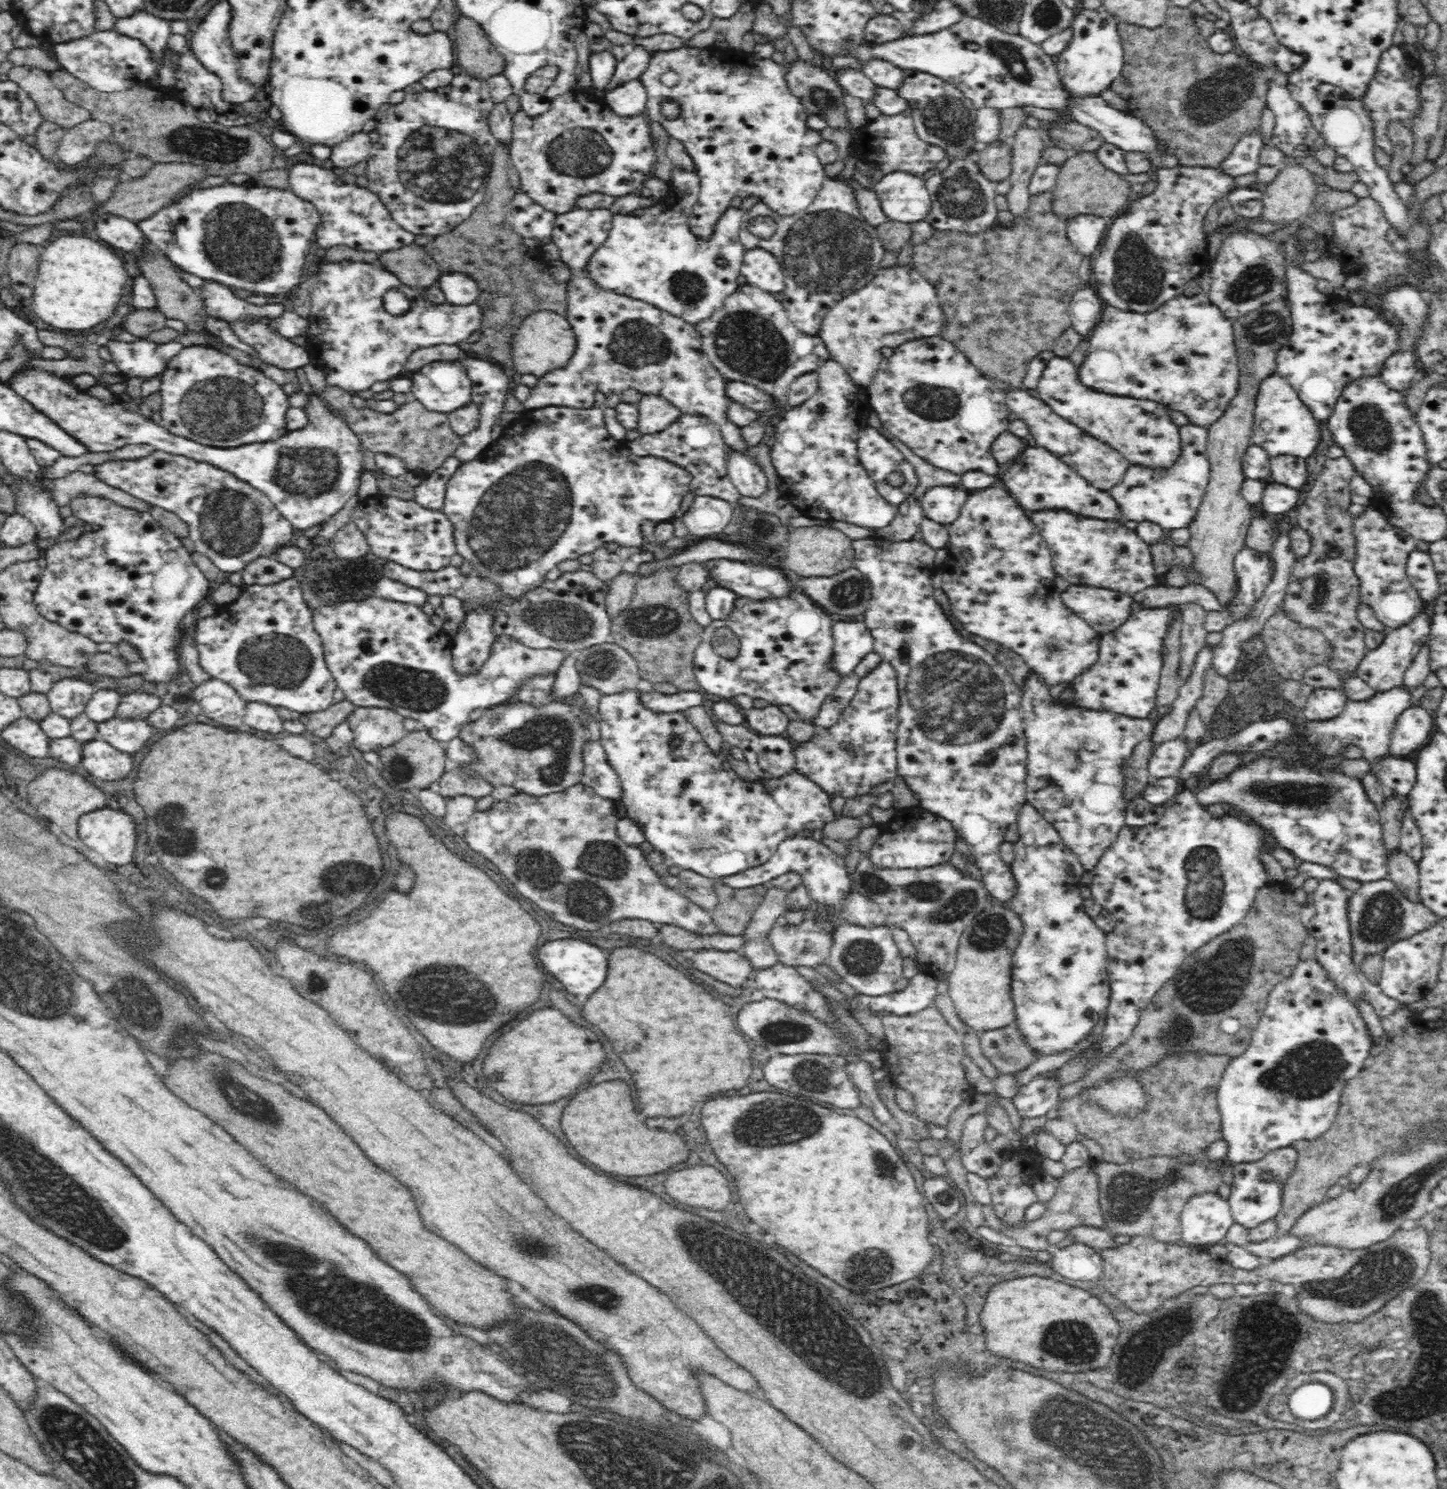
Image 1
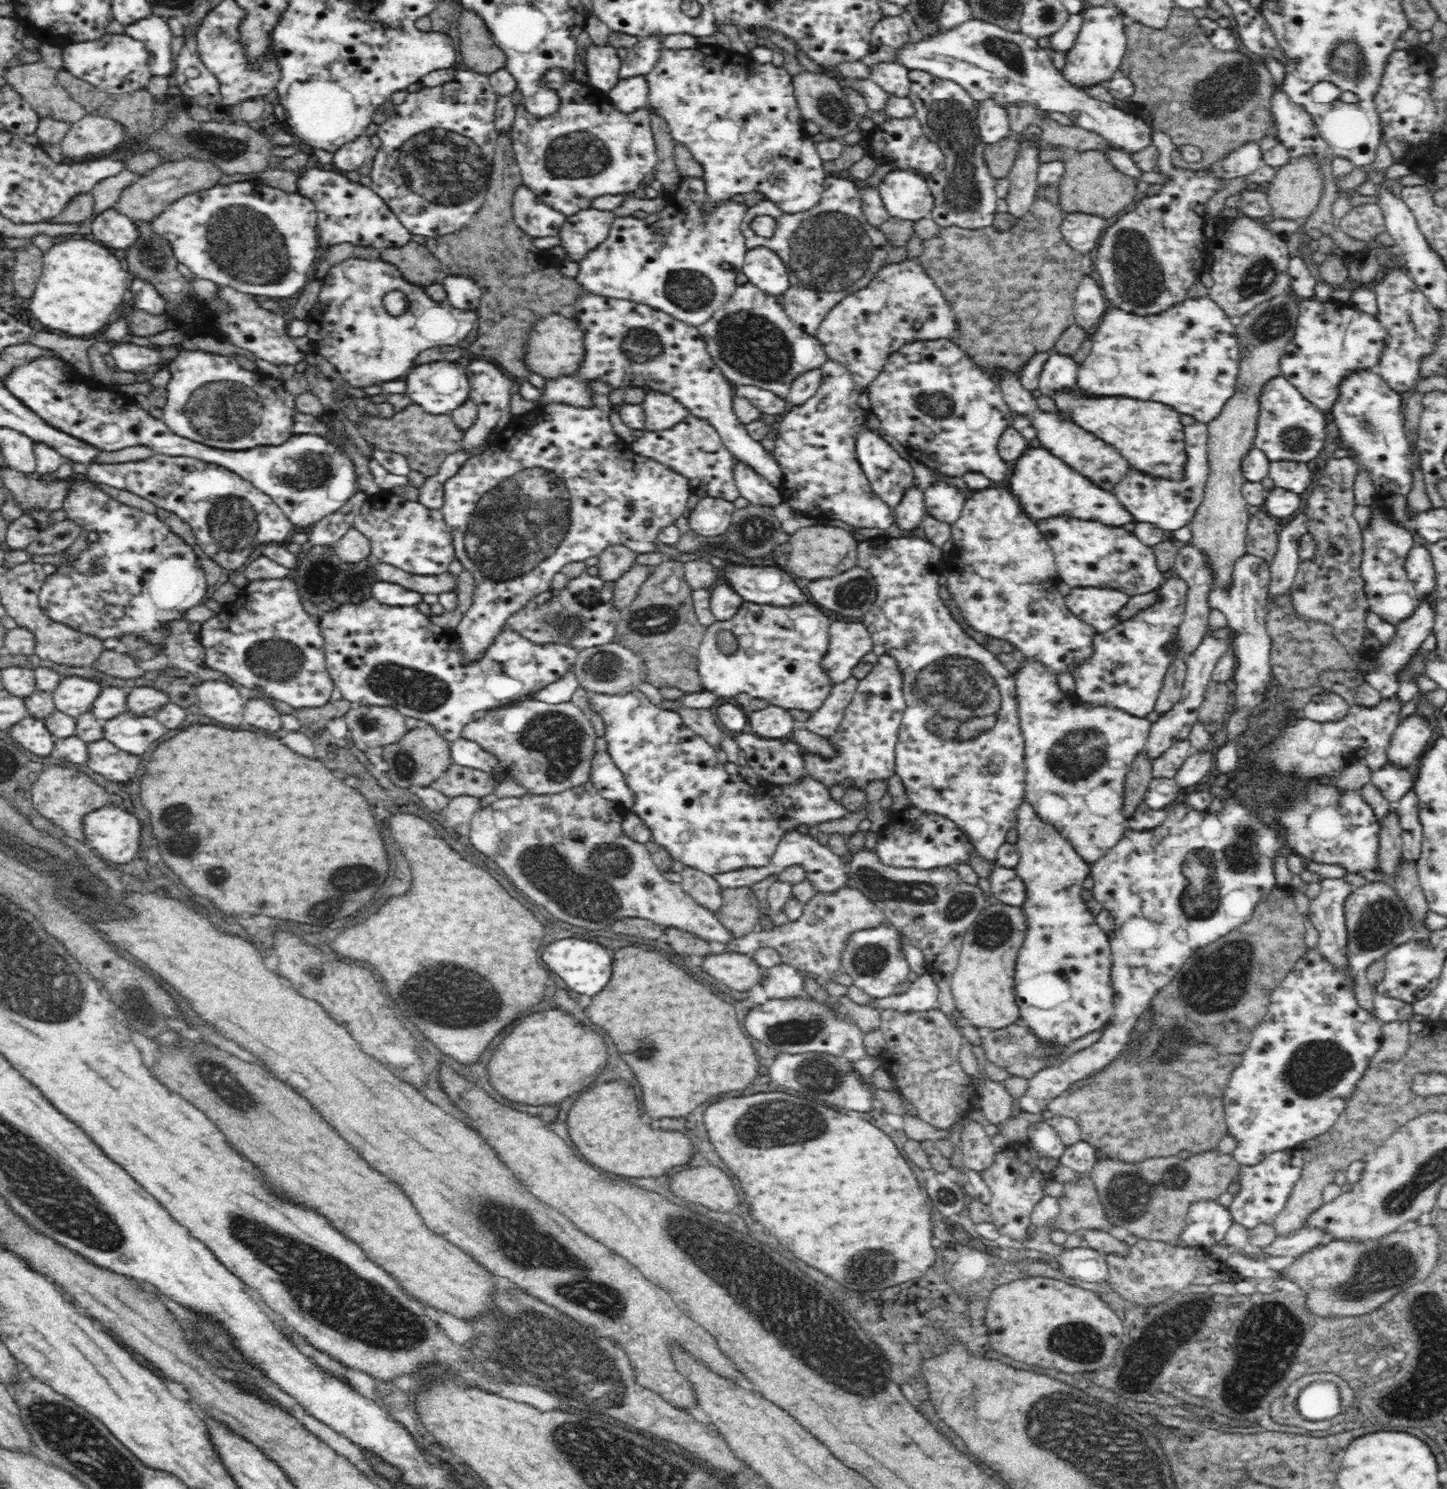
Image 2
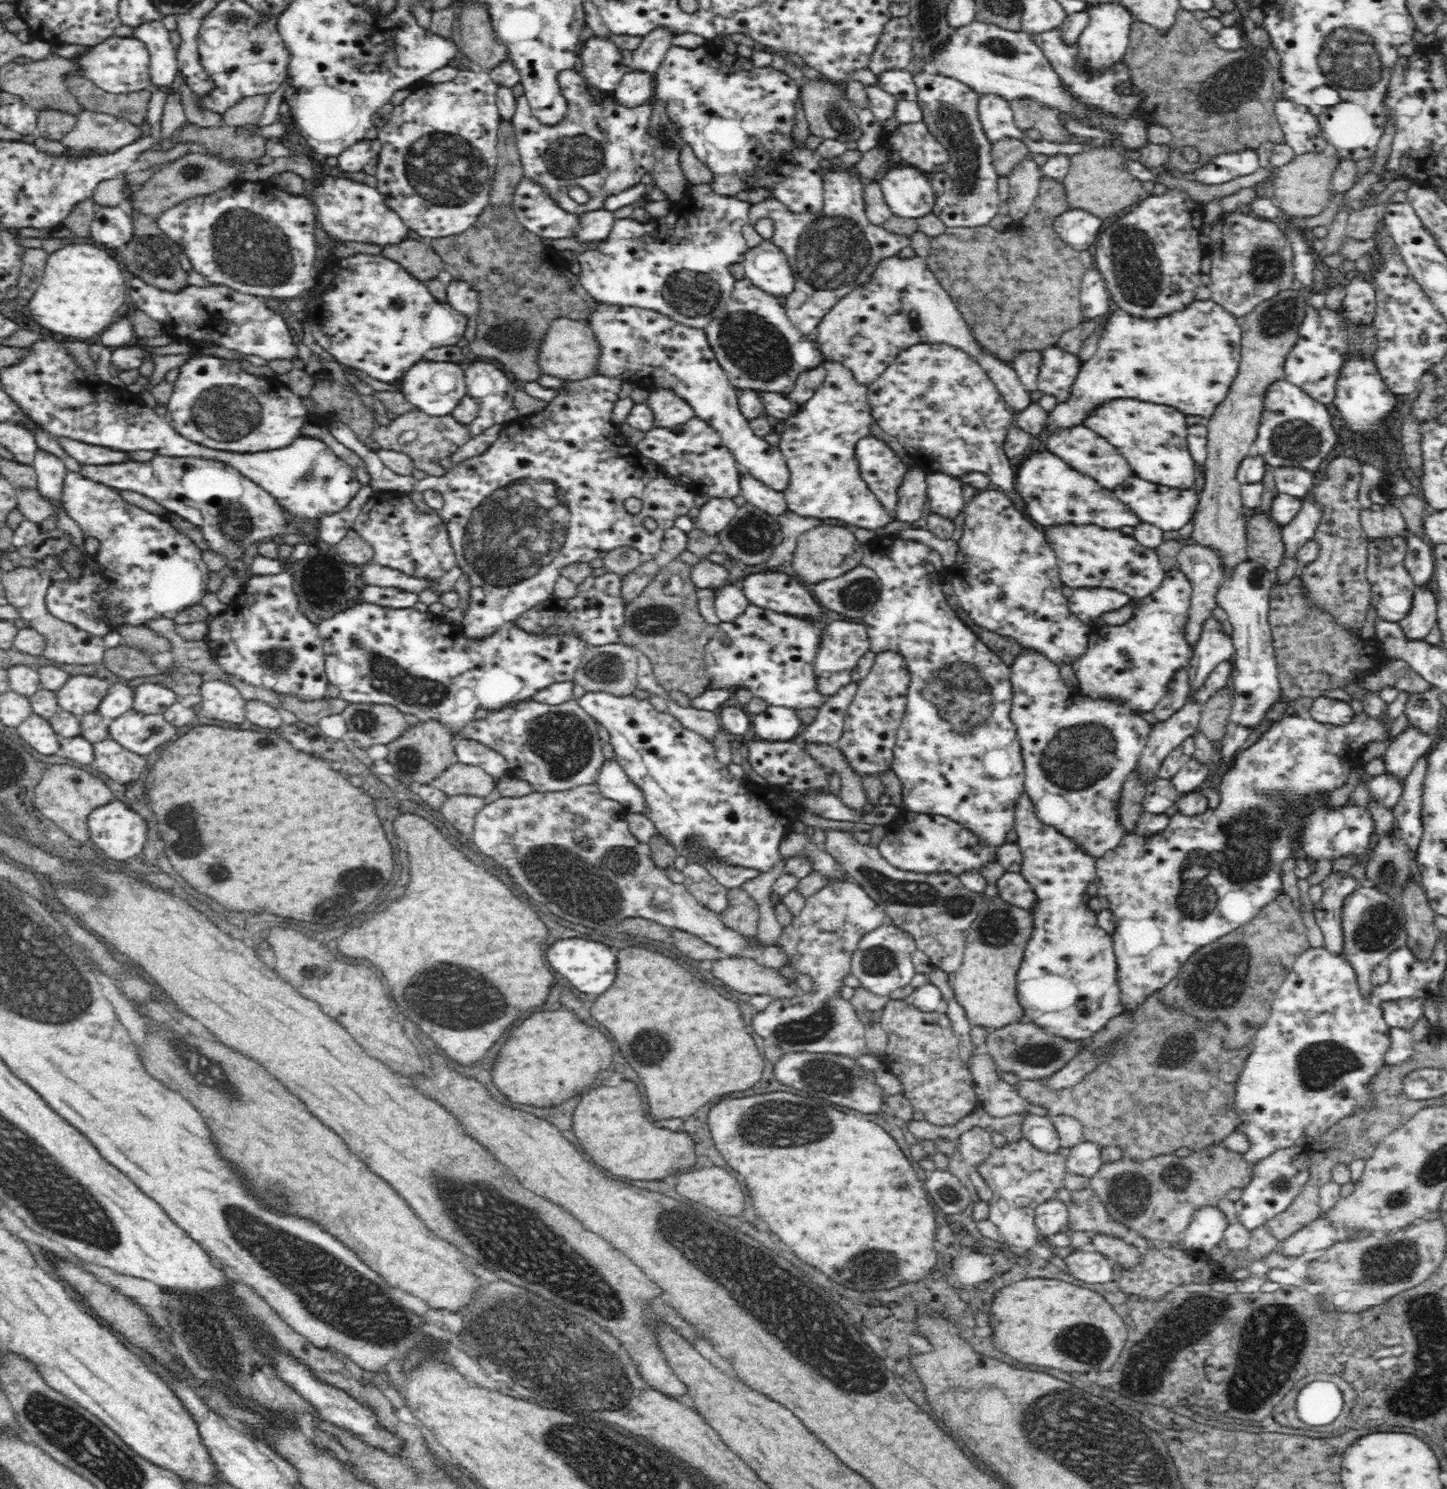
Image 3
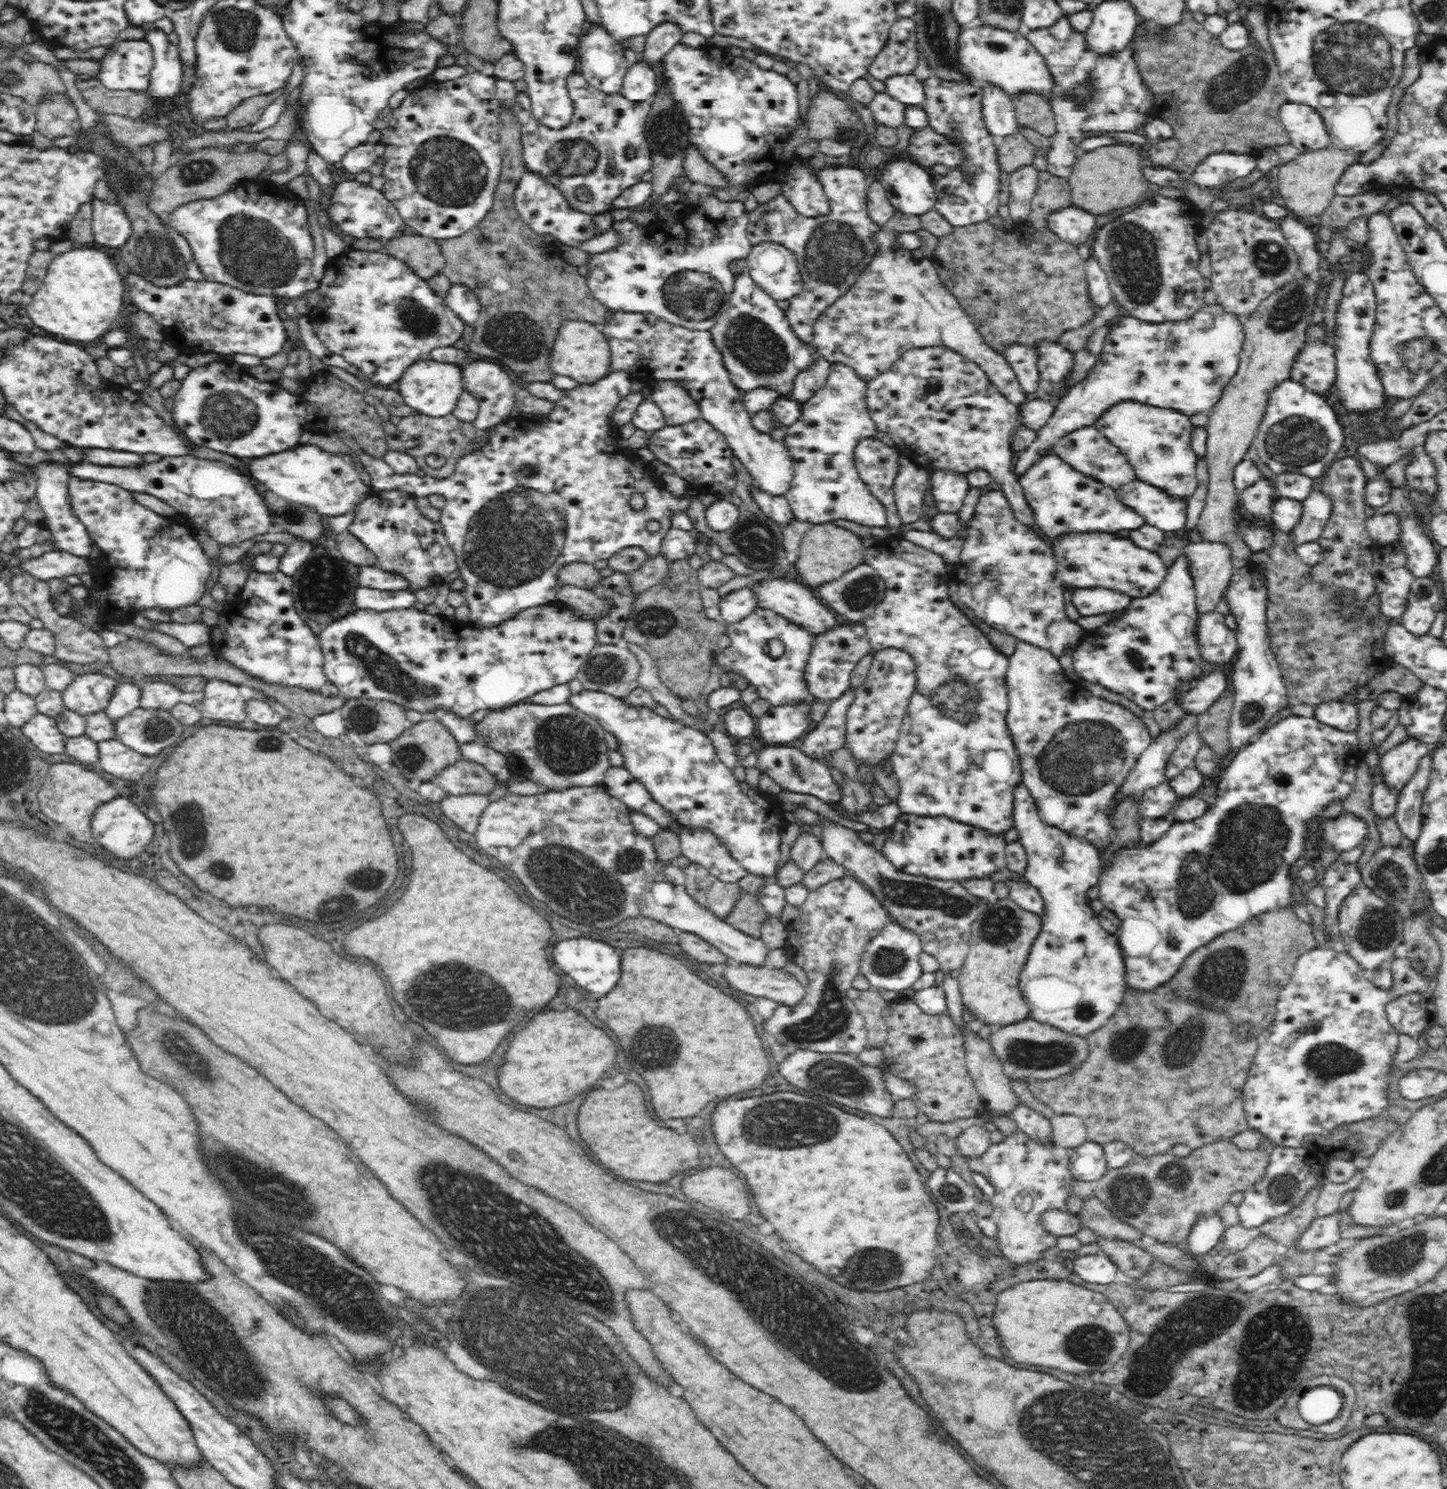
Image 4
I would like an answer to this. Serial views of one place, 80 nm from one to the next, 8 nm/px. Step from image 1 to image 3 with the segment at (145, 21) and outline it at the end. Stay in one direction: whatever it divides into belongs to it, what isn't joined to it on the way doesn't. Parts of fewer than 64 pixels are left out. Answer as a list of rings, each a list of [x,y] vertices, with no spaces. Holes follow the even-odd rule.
[[[161,20],[140,24],[133,28],[132,36],[146,43],[150,53],[149,76],[151,87],[172,92],[179,74],[176,46],[169,39],[169,31]]]

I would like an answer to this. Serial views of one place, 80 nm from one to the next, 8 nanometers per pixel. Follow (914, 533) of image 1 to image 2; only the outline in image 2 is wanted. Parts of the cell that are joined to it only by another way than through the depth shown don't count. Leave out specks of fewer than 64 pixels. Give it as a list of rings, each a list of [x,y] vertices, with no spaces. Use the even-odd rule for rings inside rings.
[[[914,480],[903,490],[900,502],[894,508],[895,523],[900,529],[907,531],[920,529],[923,518],[927,516],[924,493],[925,491],[922,491]]]

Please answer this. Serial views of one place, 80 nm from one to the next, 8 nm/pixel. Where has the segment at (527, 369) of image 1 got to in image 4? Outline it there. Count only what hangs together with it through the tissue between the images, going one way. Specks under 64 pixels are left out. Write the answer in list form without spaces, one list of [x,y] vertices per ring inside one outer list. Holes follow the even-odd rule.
[[[567,321],[556,337],[551,367],[557,375],[568,375],[584,385],[599,383],[613,371],[610,342],[604,331],[596,325],[583,321]]]

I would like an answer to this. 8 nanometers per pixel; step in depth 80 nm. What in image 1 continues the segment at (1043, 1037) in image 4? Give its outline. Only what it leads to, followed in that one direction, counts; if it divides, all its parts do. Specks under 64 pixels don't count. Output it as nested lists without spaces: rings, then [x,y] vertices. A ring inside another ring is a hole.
[[[1010,1023],[1004,1028],[985,1031],[981,1038],[984,1056],[1002,1075],[1024,1072],[1039,1060],[1040,1053],[1029,1046],[1025,1034],[1018,1023]]]

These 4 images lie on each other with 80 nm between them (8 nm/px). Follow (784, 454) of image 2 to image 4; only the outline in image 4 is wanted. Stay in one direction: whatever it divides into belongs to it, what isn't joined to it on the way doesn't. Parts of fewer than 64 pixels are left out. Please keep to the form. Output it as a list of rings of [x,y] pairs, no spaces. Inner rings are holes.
[[[832,363],[830,366],[830,375],[827,378],[826,384],[820,390],[817,390],[816,394],[812,396],[811,399],[801,403],[803,416],[799,422],[796,422],[793,426],[790,426],[786,431],[786,436],[784,436],[783,441],[788,445],[788,449],[794,457],[794,474],[792,480],[792,488],[784,494],[785,499],[790,503],[790,508],[794,513],[795,518],[800,520],[800,522],[808,522],[808,524],[818,525],[820,523],[834,522],[834,520],[851,520],[858,524],[864,526],[876,526],[876,528],[884,528],[887,525],[887,512],[886,507],[875,497],[875,495],[868,488],[867,484],[861,479],[859,471],[855,465],[855,448],[860,440],[874,437],[877,433],[875,423],[870,420],[870,416],[867,409],[867,404],[865,403],[865,390],[867,387],[866,380],[860,378],[855,369],[850,368],[848,365],[840,363]]]

